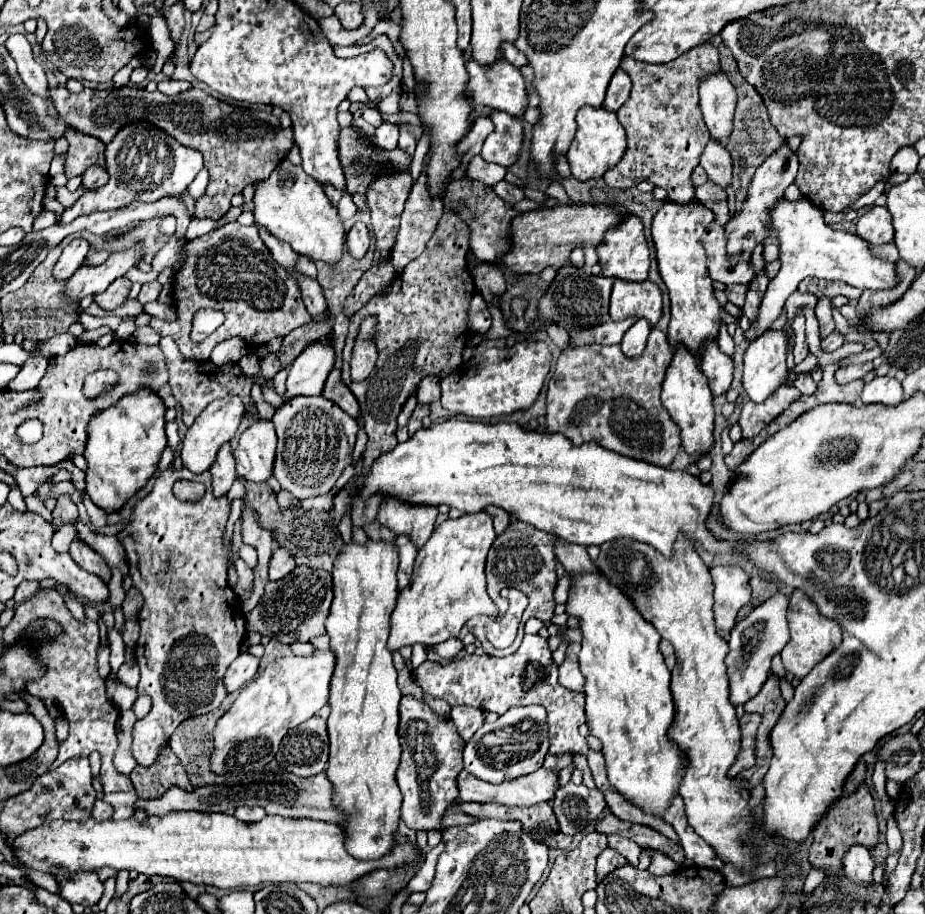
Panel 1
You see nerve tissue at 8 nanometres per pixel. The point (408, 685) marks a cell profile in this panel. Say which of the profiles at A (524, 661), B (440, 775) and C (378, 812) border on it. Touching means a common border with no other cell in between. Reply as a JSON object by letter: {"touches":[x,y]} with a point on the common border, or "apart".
{"A":{"touches":[417,682]},"B":{"touches":[413,697]},"C":{"touches":[397,673]}}

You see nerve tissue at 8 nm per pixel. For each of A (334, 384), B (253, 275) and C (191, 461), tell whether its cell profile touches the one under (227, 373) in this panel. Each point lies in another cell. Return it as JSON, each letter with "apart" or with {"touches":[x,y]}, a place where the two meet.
{"A":"apart","B":{"touches":[180,350]},"C":{"touches":[216,400]}}

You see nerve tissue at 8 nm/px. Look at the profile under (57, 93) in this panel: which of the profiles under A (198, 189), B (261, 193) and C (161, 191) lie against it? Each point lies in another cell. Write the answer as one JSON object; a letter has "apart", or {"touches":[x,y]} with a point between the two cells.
{"A":{"touches":[208,182]},"B":{"touches":[269,175]},"C":{"touches":[162,131]}}

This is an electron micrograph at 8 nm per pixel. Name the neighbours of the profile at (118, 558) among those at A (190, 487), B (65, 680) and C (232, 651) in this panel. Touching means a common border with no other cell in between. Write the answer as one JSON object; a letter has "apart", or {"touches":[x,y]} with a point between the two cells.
{"A":"apart","B":"apart","C":{"touches":[124,552]}}

